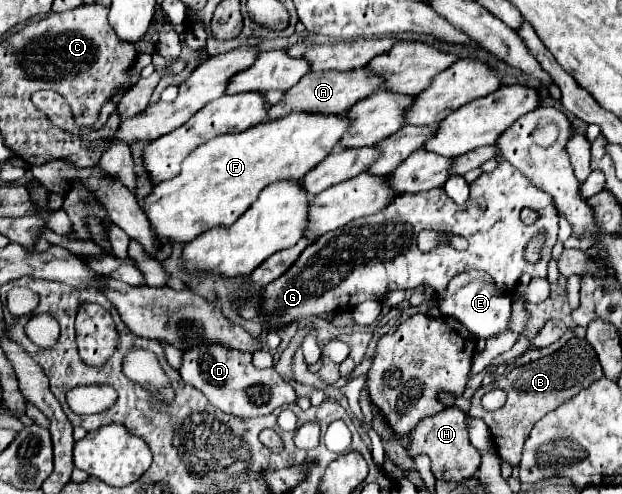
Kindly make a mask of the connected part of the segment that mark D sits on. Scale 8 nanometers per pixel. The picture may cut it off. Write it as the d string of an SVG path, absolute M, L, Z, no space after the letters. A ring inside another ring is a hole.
M195 346L195 350L187 350L187 354L183 354L183 366L179 374L185 384L203 392L215 408L239 418L267 416L275 408L295 402L293 386L285 382L275 368L259 370L253 366L251 354L227 350L223 346Z

